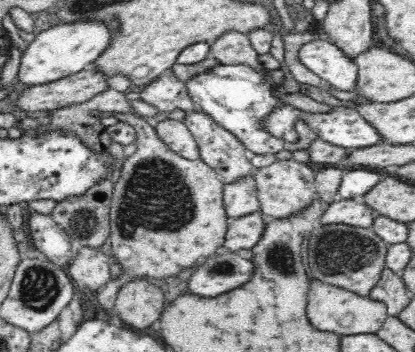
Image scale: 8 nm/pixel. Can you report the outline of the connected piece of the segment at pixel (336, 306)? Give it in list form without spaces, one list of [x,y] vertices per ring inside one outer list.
[[[311,280],[307,298],[307,316],[317,330],[331,330],[341,336],[347,336],[377,333],[387,319],[388,313],[384,302],[320,280]]]

